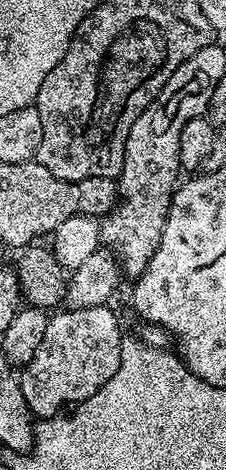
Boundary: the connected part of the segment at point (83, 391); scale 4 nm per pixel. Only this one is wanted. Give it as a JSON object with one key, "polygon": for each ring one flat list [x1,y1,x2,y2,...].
{"polygon":[[99,304,49,315,46,335,38,350,34,350,34,358,23,365,18,376,26,406,33,417,57,417,69,406,91,398,99,388,106,386,106,382,110,382,110,378,114,378,122,354,122,331,119,318,110,309]]}

